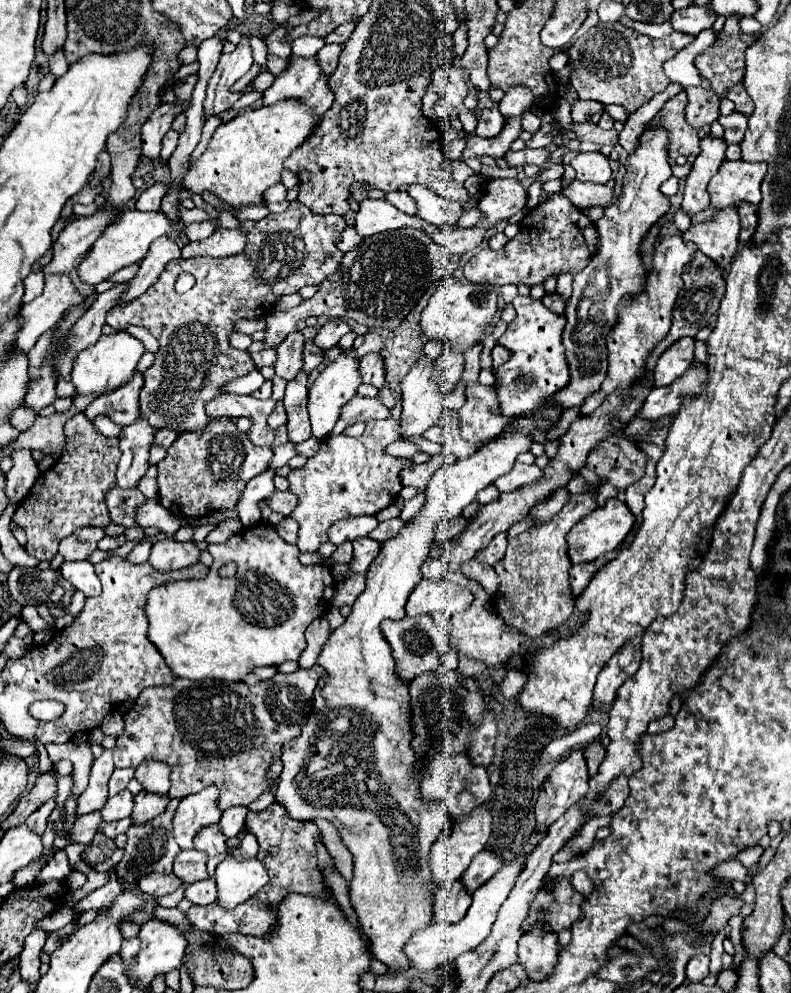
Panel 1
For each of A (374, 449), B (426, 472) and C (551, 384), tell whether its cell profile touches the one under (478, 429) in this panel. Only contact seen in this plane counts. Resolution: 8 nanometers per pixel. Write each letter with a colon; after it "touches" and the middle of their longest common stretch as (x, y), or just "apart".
A: apart
B: apart
C: touches (500, 406)

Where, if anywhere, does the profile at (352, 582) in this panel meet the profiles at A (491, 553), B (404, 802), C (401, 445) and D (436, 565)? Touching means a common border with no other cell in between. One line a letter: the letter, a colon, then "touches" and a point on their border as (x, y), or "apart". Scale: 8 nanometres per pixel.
A: apart
B: touches (363, 591)
C: apart
D: apart

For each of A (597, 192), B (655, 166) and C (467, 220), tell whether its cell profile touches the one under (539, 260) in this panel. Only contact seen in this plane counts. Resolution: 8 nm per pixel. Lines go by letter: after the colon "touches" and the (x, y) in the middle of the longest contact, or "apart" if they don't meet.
A: touches (571, 202)
B: touches (594, 254)
C: apart

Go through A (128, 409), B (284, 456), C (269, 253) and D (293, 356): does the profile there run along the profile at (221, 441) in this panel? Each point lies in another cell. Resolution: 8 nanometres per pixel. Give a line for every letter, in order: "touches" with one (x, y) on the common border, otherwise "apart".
A: apart
B: touches (271, 457)
C: touches (197, 431)
D: apart

